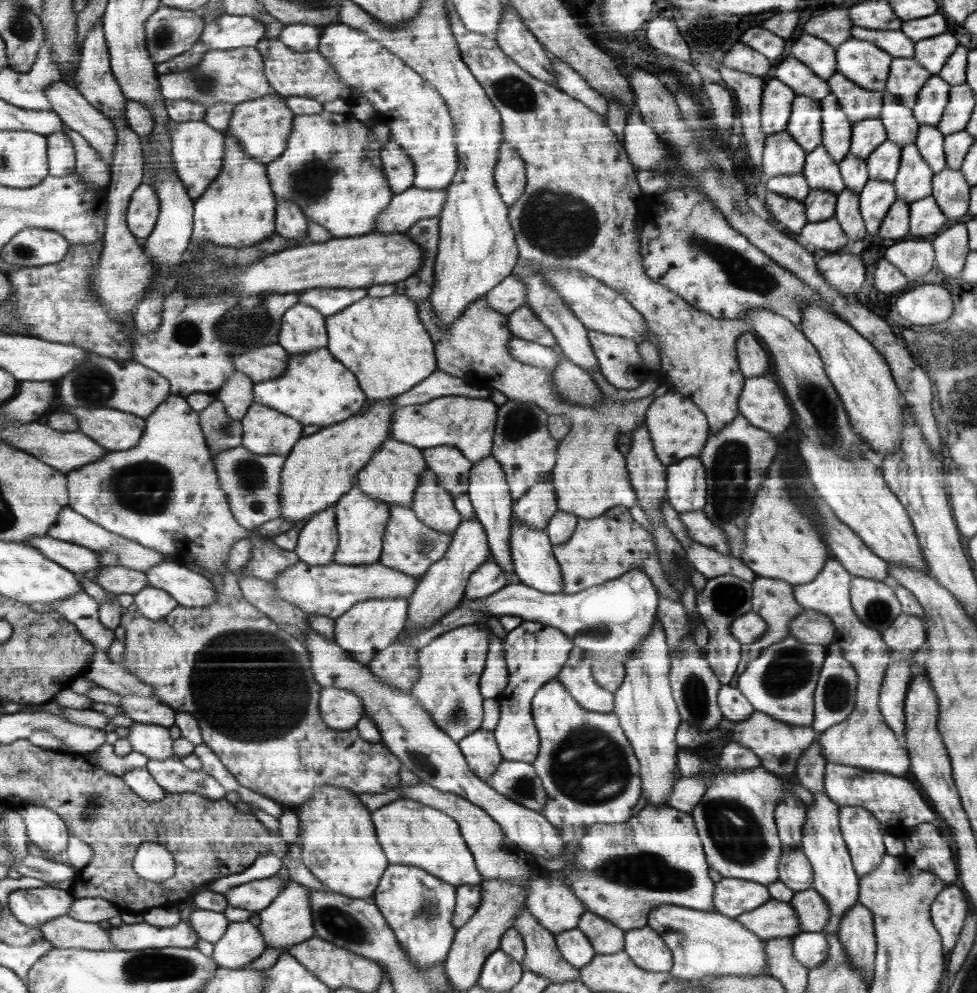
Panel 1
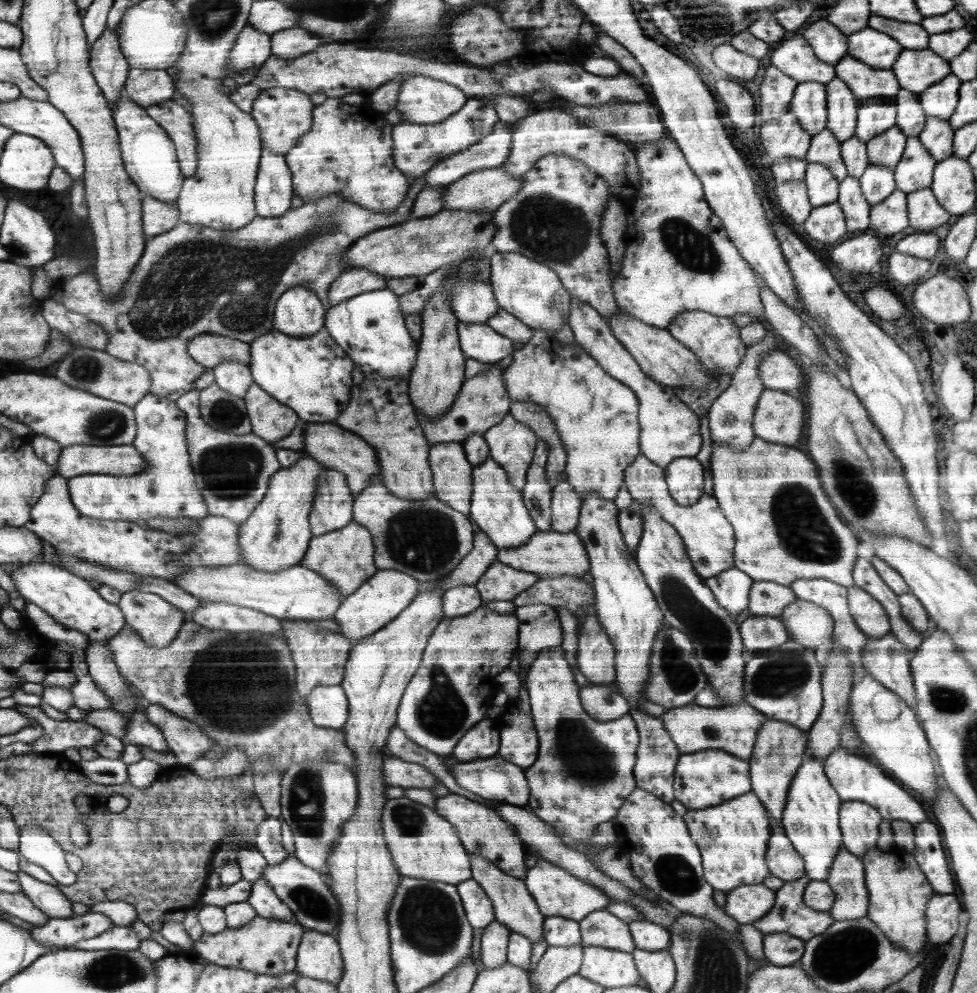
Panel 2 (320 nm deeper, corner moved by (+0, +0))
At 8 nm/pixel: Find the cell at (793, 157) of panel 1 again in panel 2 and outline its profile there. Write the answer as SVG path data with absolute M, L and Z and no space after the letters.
M790 110L784 113L782 117L775 118L774 121L765 122L760 129L762 152L767 154L772 162L777 158L804 159L811 147L811 137L812 135L807 130L804 130L799 119Z

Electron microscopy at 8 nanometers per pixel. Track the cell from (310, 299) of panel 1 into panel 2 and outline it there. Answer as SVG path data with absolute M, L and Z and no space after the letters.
M348 270L339 274L328 291L331 306L339 305L348 298L358 297L359 294L387 288L387 279L382 275L368 270Z

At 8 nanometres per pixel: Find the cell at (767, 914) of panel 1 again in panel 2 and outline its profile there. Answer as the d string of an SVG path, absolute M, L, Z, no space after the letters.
M804 873L804 876L800 876L798 880L785 882L782 888L779 889L778 896L775 898L774 908L771 909L770 913L766 913L758 921L753 922L754 928L764 935L783 932L804 941L808 941L813 936L822 934L835 920L829 911L819 911L804 904L804 891L810 881L810 878Z

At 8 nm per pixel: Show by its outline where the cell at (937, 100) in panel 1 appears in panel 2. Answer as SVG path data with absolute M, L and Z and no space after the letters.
M950 73L920 94L920 104L927 117L948 120L957 107L961 80Z

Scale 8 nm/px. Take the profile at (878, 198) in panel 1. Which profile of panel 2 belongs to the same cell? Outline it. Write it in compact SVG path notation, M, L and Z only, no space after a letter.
M869 164L857 179L865 199L871 205L882 202L897 189L893 170L885 166Z

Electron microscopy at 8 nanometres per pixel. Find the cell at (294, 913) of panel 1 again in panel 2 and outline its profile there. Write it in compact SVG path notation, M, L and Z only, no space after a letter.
M256 916L248 925L244 925L239 929L224 929L222 933L208 934L203 932L199 940L194 941L194 950L204 961L208 961L214 965L226 966L228 968L236 968L240 970L250 970L256 974L270 974L282 976L294 971L298 962L299 945L302 940L306 928L293 920L279 920L262 918Z

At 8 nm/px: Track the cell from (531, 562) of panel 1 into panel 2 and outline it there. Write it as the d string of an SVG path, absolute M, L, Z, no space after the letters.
M492 457L474 468L474 494L470 519L484 531L499 549L516 549L526 545L538 532L538 526L523 502L522 490L510 482L510 476Z

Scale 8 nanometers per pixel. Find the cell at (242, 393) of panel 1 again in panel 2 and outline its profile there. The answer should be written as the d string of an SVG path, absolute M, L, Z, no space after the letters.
M224 362L212 369L216 383L221 390L236 398L247 396L251 386L254 384L254 376L251 375L250 366L240 362Z

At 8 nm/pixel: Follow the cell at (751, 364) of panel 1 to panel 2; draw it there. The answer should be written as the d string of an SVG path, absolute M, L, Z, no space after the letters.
M772 351L759 365L759 378L771 390L798 390L802 386L800 366L783 351Z

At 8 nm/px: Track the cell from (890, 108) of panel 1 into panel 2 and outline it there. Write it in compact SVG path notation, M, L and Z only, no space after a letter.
M900 89L893 101L897 108L895 125L907 137L917 137L924 130L927 119L920 104L920 94Z

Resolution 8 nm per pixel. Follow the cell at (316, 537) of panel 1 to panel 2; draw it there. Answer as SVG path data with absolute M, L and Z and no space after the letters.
M328 469L328 474L323 474L323 484L318 486L318 496L310 512L314 537L343 529L350 524L353 521L353 499L346 476Z

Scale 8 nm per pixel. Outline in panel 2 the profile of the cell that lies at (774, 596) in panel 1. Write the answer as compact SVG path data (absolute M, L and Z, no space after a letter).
M755 581L751 589L747 609L752 615L779 617L788 605L798 600L789 586L772 581Z

